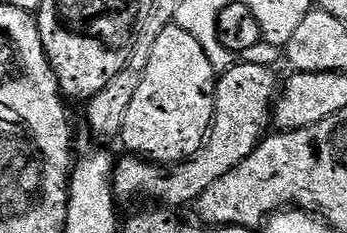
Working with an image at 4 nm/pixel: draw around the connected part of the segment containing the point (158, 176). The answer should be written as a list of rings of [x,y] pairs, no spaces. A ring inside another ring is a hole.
[[[239,63],[226,68],[218,76],[215,84],[215,122],[211,124],[211,133],[207,136],[204,147],[201,148],[193,159],[185,159],[182,163],[160,165],[152,163],[142,157],[126,157],[119,159],[115,165],[115,194],[120,200],[139,199],[144,195],[147,199],[160,199],[162,206],[167,209],[180,209],[186,205],[194,204],[195,200],[209,189],[229,169],[237,169],[253,149],[257,149],[268,134],[273,123],[273,104],[277,98],[277,83],[275,87],[275,75],[263,63]]]

